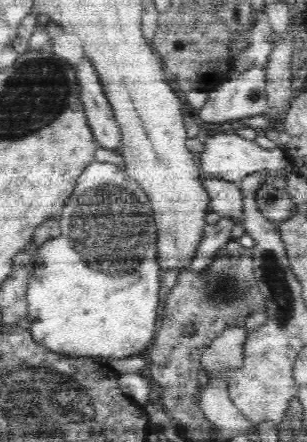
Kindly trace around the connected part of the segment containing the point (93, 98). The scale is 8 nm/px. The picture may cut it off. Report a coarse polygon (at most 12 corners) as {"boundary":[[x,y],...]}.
{"boundary":[[95,67],[74,71],[94,139],[118,150],[122,134]]}

